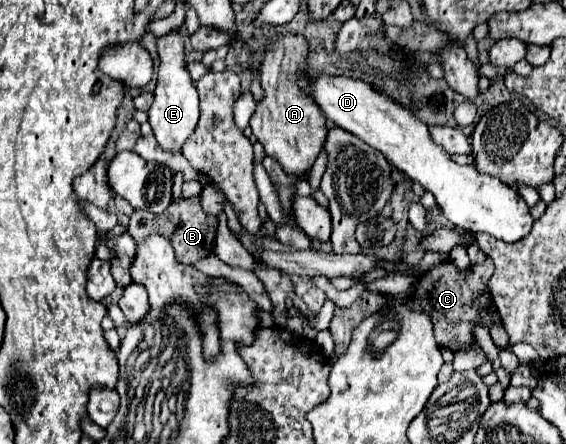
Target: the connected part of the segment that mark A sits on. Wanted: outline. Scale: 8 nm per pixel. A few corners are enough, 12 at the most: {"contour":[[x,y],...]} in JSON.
{"contour":[[278,34],[260,62],[266,92],[250,128],[266,154],[304,178],[326,118],[298,88],[302,34]]}

